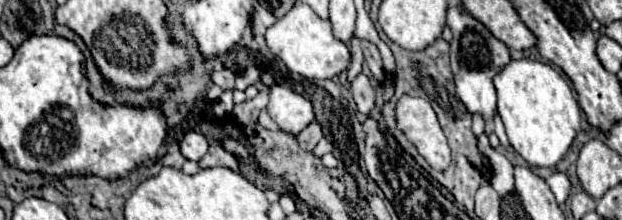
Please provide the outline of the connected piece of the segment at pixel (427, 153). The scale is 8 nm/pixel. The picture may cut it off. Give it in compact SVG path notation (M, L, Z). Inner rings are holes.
M404 94L396 104L396 126L434 170L450 166L450 148L430 102Z

